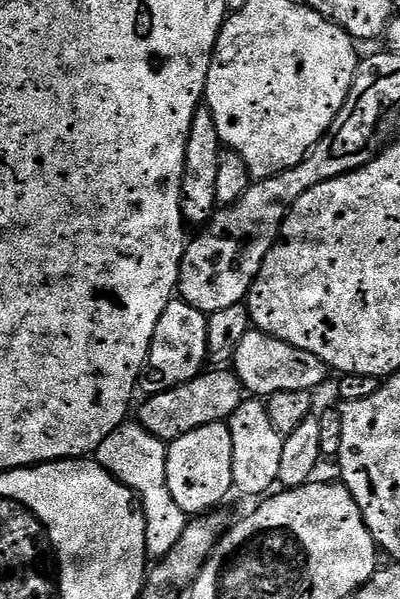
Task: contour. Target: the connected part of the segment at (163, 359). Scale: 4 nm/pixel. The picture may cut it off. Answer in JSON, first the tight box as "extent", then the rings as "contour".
{"extent":[141,298,208,396],"contour":[[[181,298],[171,300],[164,314],[160,314],[160,322],[156,322],[156,334],[152,334],[146,367],[142,369],[141,391],[144,390],[146,396],[155,396],[201,376],[208,364],[207,350],[207,313],[196,310],[196,306],[188,306]]]}

